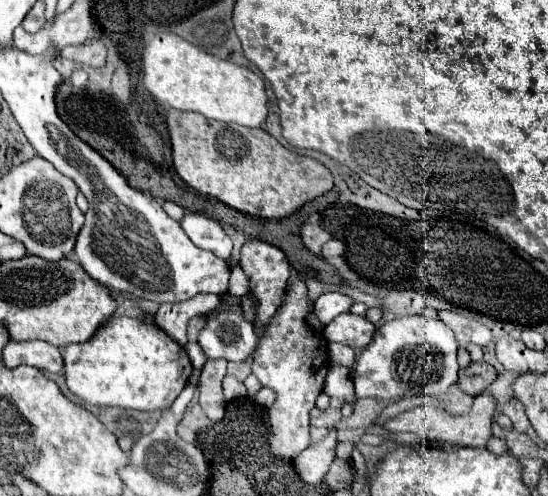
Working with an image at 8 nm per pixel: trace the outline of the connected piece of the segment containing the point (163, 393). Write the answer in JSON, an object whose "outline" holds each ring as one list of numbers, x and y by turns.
{"outline":[[109,317,95,335,83,345,65,345,63,347,63,363,65,363,65,381,73,395,79,399,99,405,99,407,125,407,137,411,157,411,169,409,177,395,183,391,193,367,185,353,185,349,175,343,163,329,157,325,143,323,131,317]]}

